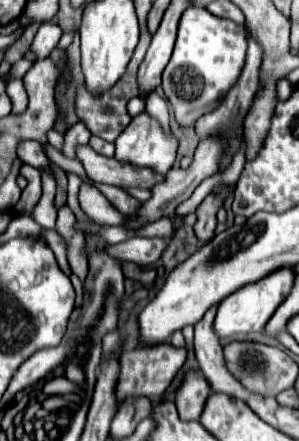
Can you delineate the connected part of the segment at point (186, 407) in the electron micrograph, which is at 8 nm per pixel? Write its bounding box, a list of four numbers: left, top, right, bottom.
[175,370,211,420]

